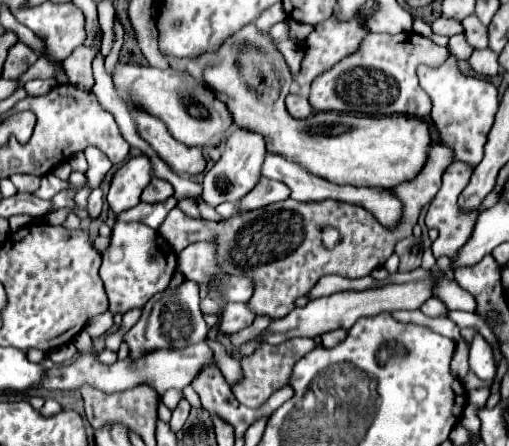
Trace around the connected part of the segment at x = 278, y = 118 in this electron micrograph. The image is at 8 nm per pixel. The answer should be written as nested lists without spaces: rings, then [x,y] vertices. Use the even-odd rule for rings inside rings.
[[[231,38],[217,54],[199,56],[199,60],[223,60],[203,70],[203,82],[209,84],[209,88],[213,88],[213,92],[225,100],[225,104],[229,104],[237,126],[245,126],[265,136],[269,152],[285,156],[287,160],[293,160],[305,166],[309,172],[335,184],[393,188],[421,174],[433,144],[431,126],[423,118],[401,114],[383,118],[357,118],[339,112],[317,112],[311,118],[295,120],[285,110],[283,102],[283,92],[287,92],[287,86],[291,86],[291,72],[285,60],[277,52],[277,78],[281,88],[275,98],[265,98],[263,94],[253,92],[239,72],[237,54],[243,50],[243,44],[239,42],[241,40]]]

